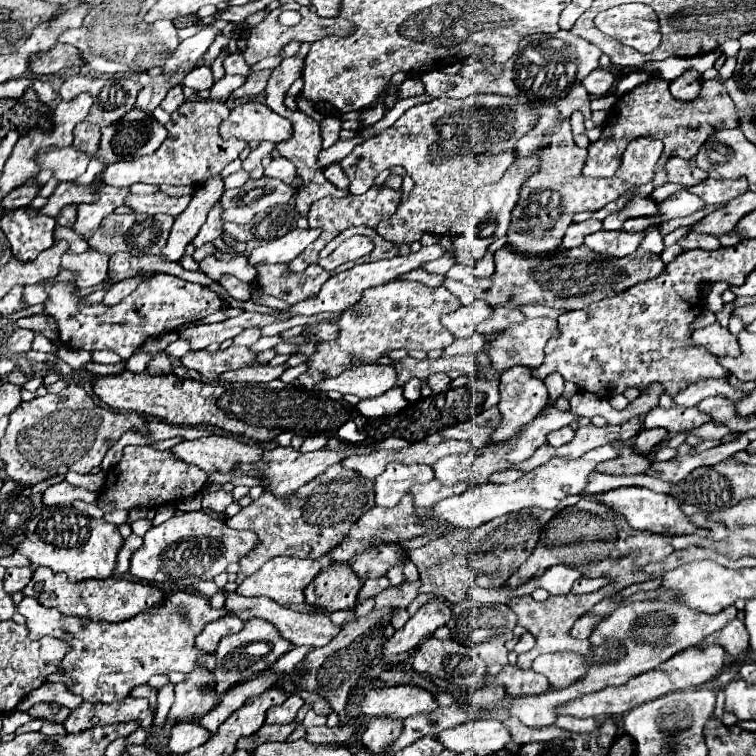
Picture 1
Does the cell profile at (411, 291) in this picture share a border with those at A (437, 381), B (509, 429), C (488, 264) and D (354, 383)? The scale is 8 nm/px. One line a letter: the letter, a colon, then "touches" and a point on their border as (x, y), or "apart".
A: apart
B: apart
C: apart
D: touches (341, 372)

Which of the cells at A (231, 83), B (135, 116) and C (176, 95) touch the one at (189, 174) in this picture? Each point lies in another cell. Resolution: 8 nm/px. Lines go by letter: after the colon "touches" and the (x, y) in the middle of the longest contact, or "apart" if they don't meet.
A: touches (217, 99)
B: touches (142, 155)
C: touches (178, 107)

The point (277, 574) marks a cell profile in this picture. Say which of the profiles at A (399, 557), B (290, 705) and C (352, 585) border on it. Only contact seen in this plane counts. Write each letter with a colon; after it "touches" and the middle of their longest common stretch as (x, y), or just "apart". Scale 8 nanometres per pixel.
A: apart
B: apart
C: touches (307, 586)

